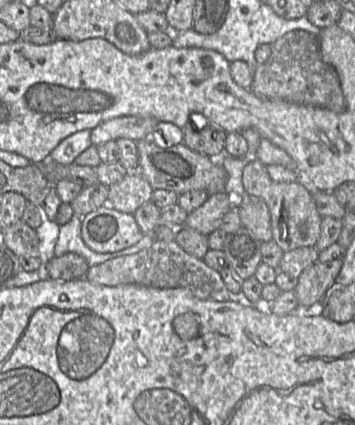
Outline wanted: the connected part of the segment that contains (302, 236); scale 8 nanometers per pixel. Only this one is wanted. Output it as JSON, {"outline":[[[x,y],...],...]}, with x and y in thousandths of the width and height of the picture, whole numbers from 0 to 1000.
{"outline":[[[730,374],[693,384],[682,428],[701,459],[730,464],[752,480],[763,504],[769,565],[800,593],[859,579],[882,581],[893,572],[904,548],[907,508],[893,494],[879,456],[851,433],[769,426],[752,405],[752,391]]]}

